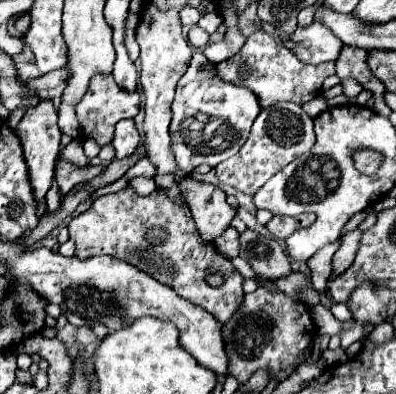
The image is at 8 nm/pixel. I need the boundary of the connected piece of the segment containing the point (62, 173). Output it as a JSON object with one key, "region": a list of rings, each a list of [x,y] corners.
{"region":[[[58,157],[55,163],[55,170],[57,170],[59,193],[67,194],[76,184],[93,180],[95,176],[99,176],[99,174],[103,172],[103,166],[101,166],[101,164],[93,164],[77,167],[72,163],[62,161]]]}

